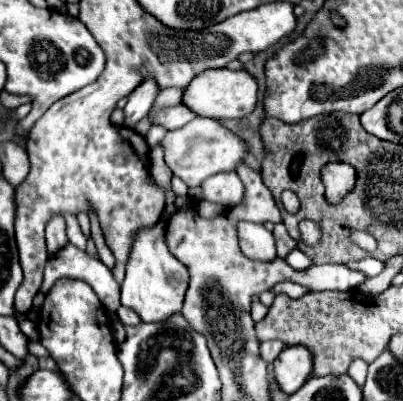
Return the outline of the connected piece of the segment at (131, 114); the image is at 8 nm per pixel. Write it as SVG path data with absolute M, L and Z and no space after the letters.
M144 80L130 96L124 106L124 122L122 126L132 128L150 112L150 106L158 94L158 86L154 80Z

